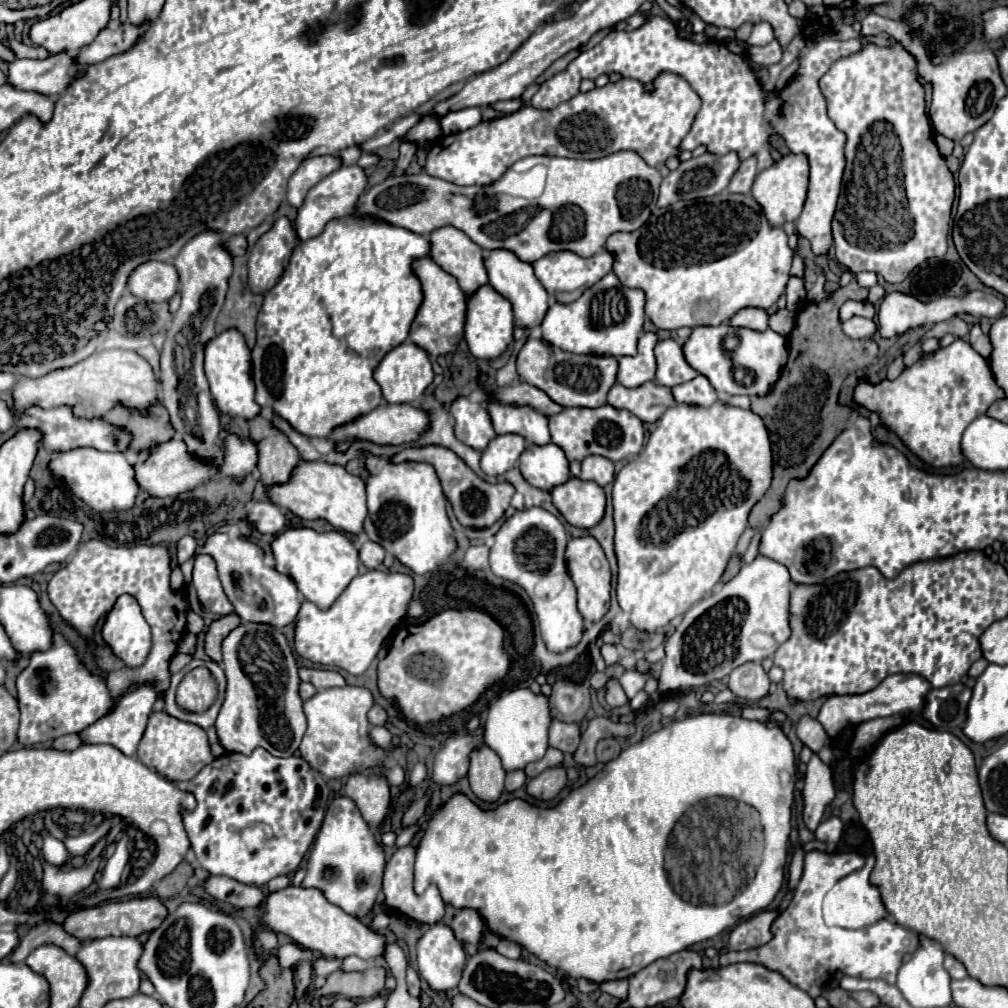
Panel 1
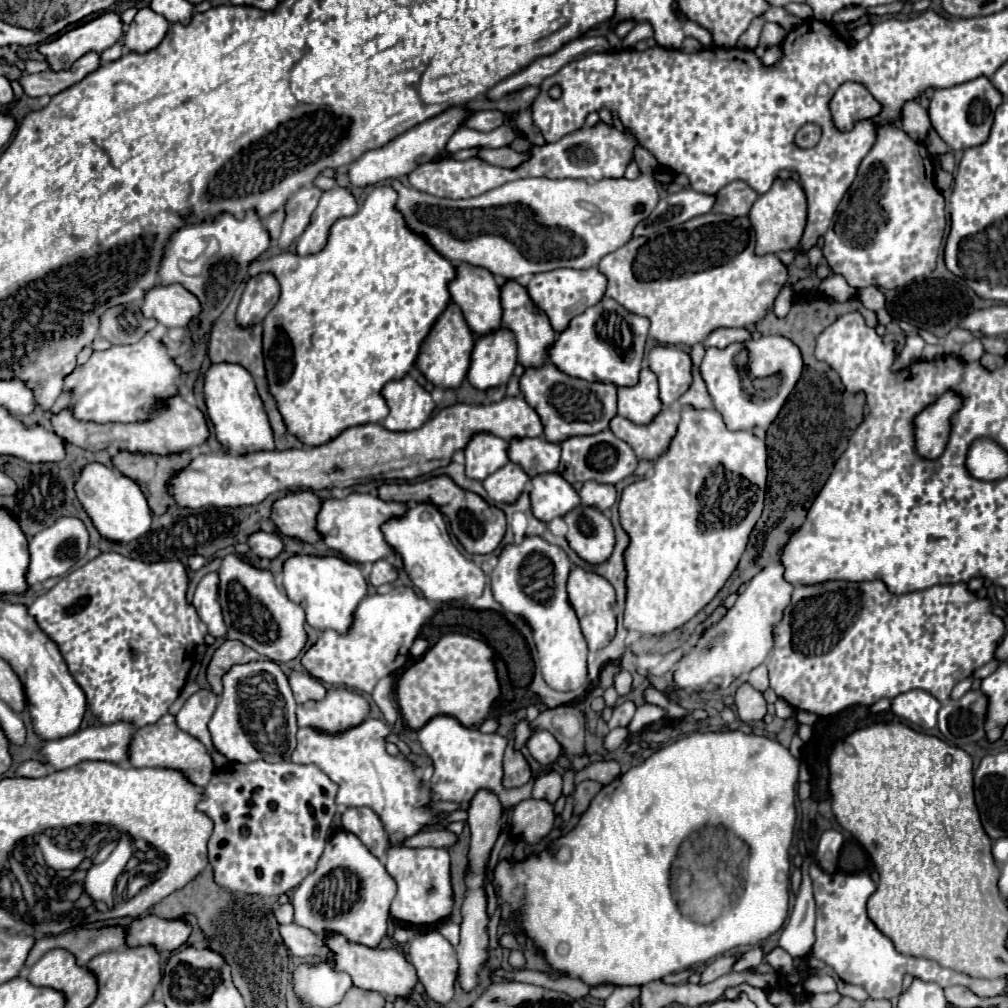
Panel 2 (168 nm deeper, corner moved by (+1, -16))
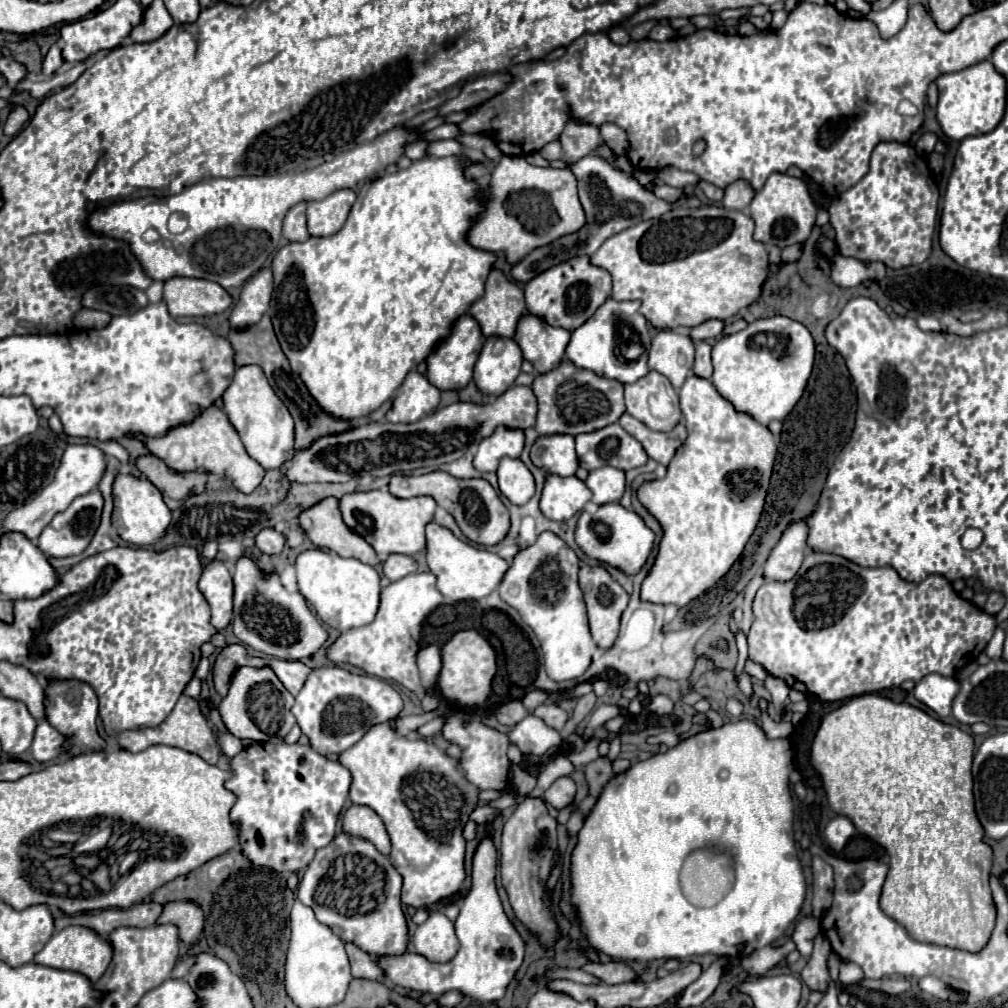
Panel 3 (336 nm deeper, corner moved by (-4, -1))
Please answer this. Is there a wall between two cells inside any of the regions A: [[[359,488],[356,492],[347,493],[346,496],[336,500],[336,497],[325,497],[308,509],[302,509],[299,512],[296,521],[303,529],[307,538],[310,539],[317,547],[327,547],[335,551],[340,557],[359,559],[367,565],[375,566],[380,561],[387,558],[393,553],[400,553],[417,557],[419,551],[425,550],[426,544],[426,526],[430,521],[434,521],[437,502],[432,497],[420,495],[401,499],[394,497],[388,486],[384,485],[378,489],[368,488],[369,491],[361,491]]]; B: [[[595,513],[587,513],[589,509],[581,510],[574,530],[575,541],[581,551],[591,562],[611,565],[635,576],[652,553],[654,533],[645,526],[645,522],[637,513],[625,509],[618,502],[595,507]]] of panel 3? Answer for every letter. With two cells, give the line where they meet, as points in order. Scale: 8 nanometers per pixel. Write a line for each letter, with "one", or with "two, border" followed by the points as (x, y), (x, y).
A: two, border (338, 500), (337, 503), (342, 520), (374, 550), (381, 560)
B: one

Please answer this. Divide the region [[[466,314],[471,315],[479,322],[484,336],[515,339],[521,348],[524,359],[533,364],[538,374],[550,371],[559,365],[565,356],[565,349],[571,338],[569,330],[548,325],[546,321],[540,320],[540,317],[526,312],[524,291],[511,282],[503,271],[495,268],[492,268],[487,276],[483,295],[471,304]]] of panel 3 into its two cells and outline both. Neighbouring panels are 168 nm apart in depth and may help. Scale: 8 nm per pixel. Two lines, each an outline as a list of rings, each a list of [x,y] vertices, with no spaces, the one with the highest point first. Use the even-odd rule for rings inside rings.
[[[492,268],[484,285],[483,295],[467,309],[479,322],[486,337],[512,338],[518,322],[526,312],[524,291],[505,276],[503,271]]]
[[[524,312],[512,337],[519,344],[525,360],[533,364],[538,374],[559,365],[571,338],[567,329],[548,325],[540,317]]]

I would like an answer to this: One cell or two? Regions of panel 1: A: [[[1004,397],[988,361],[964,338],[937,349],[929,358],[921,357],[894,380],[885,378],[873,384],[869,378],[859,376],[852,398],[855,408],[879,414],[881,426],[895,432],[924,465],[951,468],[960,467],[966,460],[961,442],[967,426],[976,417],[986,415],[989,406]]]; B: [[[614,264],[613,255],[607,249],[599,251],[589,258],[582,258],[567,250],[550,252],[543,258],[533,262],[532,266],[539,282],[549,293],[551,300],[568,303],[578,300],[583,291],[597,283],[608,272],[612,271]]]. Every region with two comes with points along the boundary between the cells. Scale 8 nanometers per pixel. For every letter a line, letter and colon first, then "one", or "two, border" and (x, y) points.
A: one
B: one

